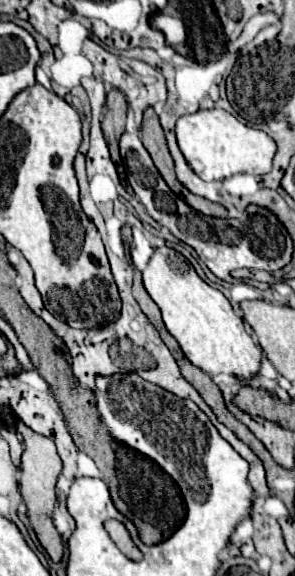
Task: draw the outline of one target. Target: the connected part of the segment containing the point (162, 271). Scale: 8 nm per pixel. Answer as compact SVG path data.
M161 246L143 270L143 284L163 314L169 334L179 342L185 358L207 374L233 374L241 380L261 370L261 348L247 334L243 320L233 312L229 300L207 282L173 248Z

